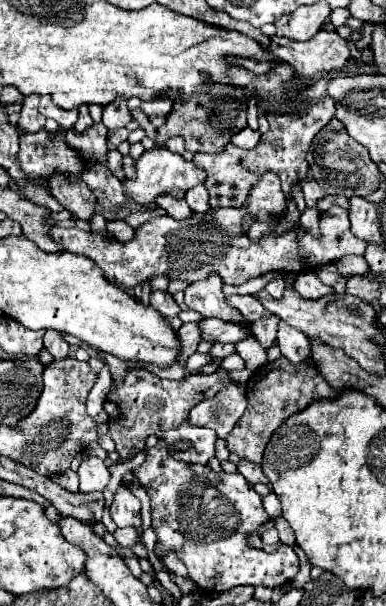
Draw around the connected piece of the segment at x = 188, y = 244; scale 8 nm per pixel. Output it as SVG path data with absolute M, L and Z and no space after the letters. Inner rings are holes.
M273 172L263 174L259 184L251 190L247 198L247 206L243 208L223 208L217 210L215 218L221 218L225 230L217 230L205 218L213 218L207 214L193 214L187 220L175 220L171 216L153 218L141 228L135 230L135 238L127 244L121 244L109 236L101 236L95 232L83 232L79 228L63 228L53 226L49 236L61 244L63 250L83 254L91 258L103 272L105 278L121 288L133 288L143 284L147 278L155 278L161 274L169 274L169 278L181 278L187 282L203 280L211 272L217 272L227 284L243 284L249 278L267 274L267 272L309 272L317 266L339 260L345 254L365 254L367 242L355 238L349 230L347 212L339 206L333 206L327 214L321 216L321 238L313 238L303 230L289 230L283 236L265 236L257 244L253 244L245 234L241 234L241 220L247 214L255 214L261 222L275 226L285 216L285 196L279 186L279 176Z

